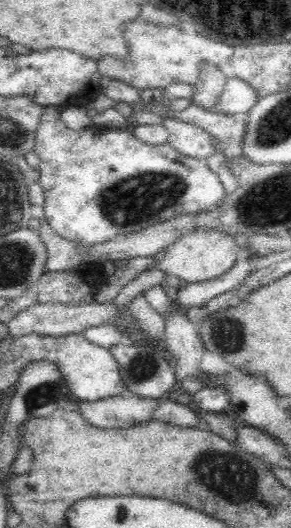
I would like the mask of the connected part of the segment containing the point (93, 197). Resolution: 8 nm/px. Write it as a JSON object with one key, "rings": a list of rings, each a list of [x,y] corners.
{"rings":[[[55,105],[43,107],[43,115],[41,118],[40,126],[36,133],[35,150],[39,156],[39,185],[43,190],[44,204],[43,204],[43,217],[44,221],[52,227],[52,232],[58,234],[66,240],[72,241],[80,245],[97,245],[112,240],[115,236],[122,233],[133,233],[141,231],[143,228],[148,228],[156,223],[161,223],[169,218],[174,218],[184,214],[192,214],[200,211],[210,209],[218,205],[224,200],[224,188],[218,175],[214,173],[206,161],[203,159],[197,159],[194,157],[187,157],[180,152],[176,151],[170,143],[164,143],[162,145],[148,145],[136,138],[131,128],[125,127],[113,127],[104,128],[98,125],[92,124],[81,131],[72,131],[61,119],[61,110],[57,110]]]}

